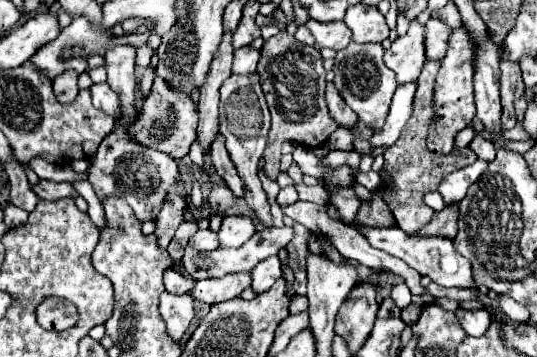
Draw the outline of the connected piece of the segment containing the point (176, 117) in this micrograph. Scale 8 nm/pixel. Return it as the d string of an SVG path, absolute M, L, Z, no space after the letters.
M155 77L153 89L141 109L139 123L131 127L131 137L147 147L171 155L173 159L181 159L183 155L189 153L189 147L195 141L195 129L197 129L197 113L191 97L181 91L171 91L161 77Z

